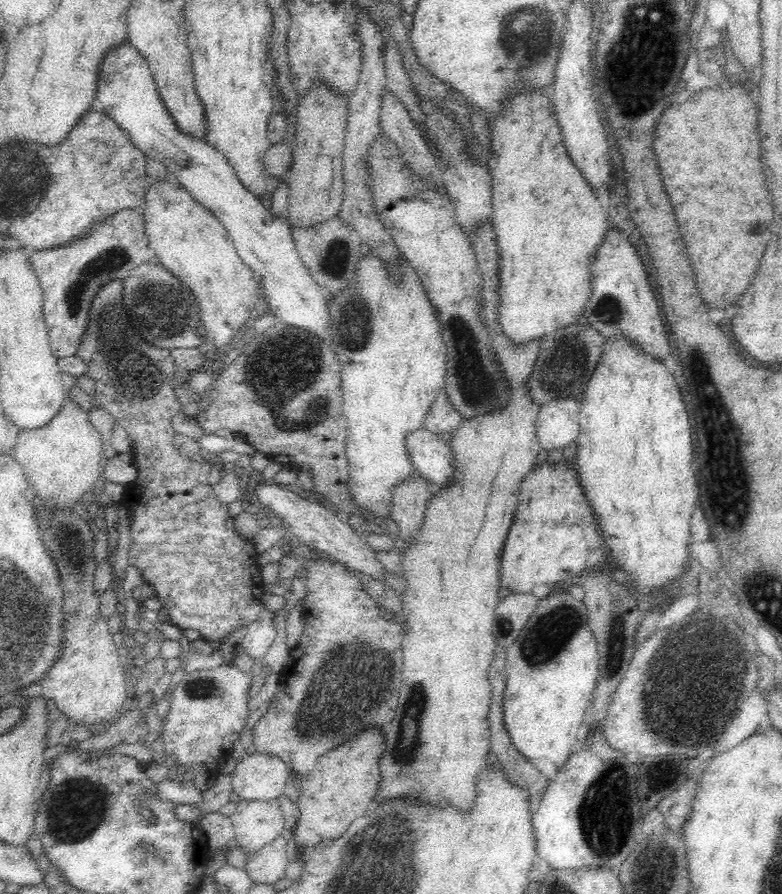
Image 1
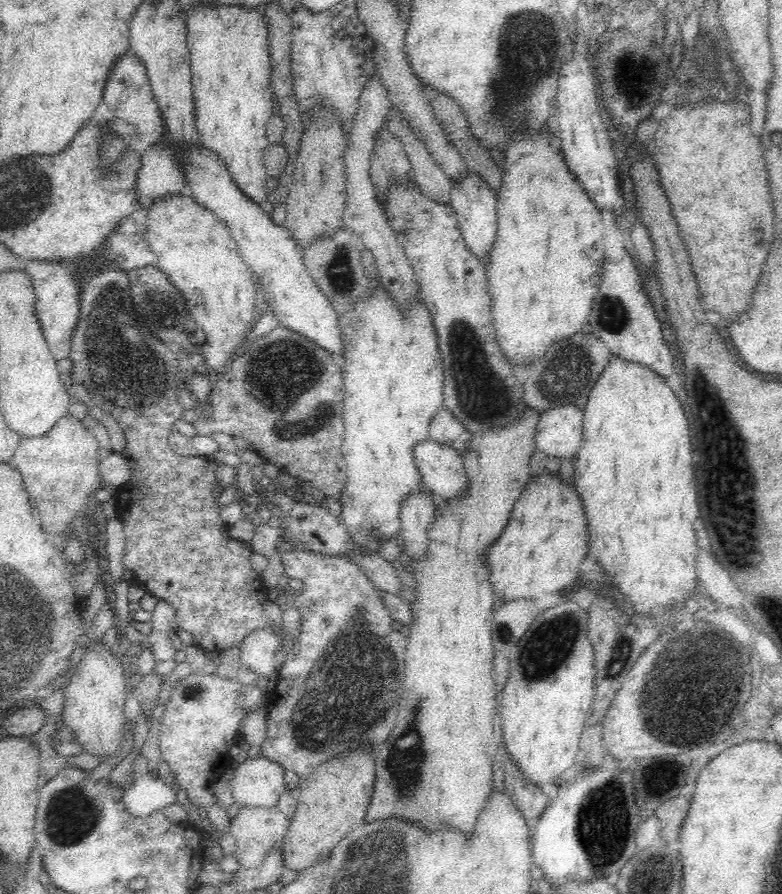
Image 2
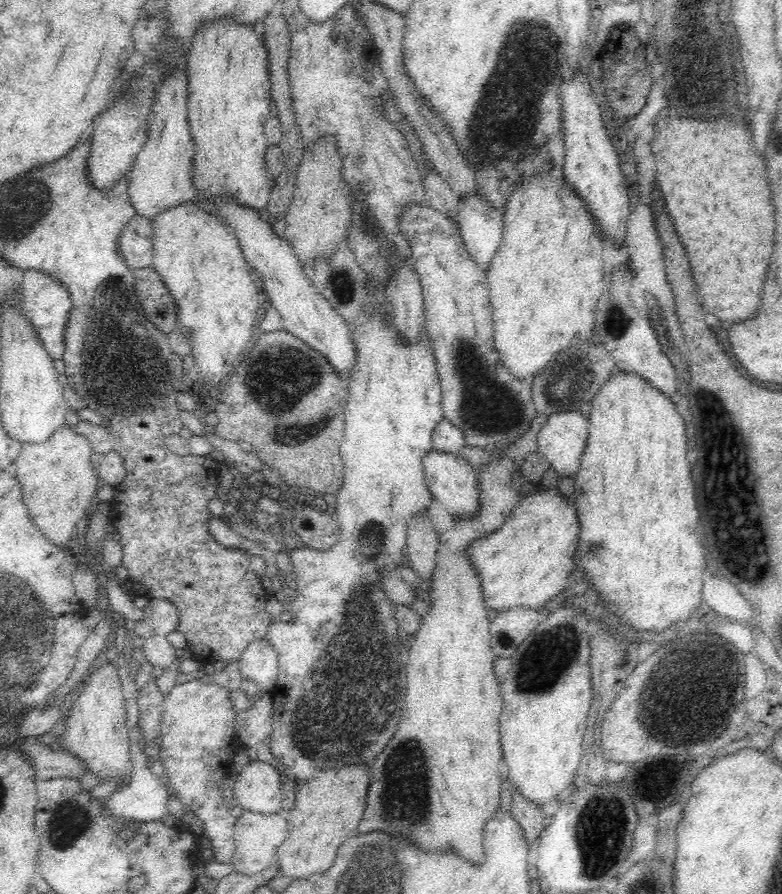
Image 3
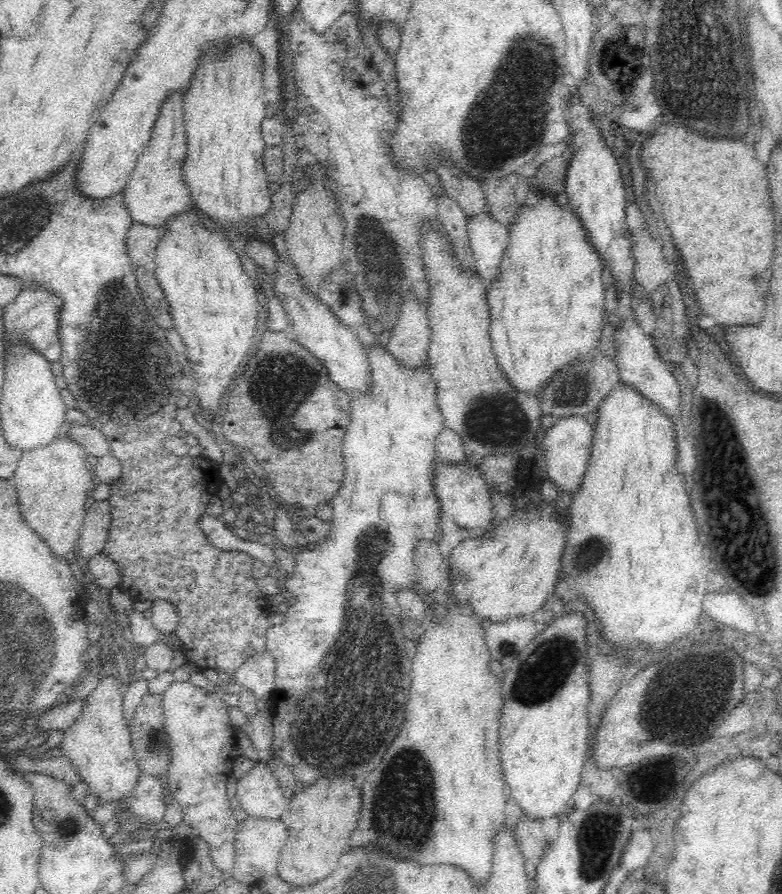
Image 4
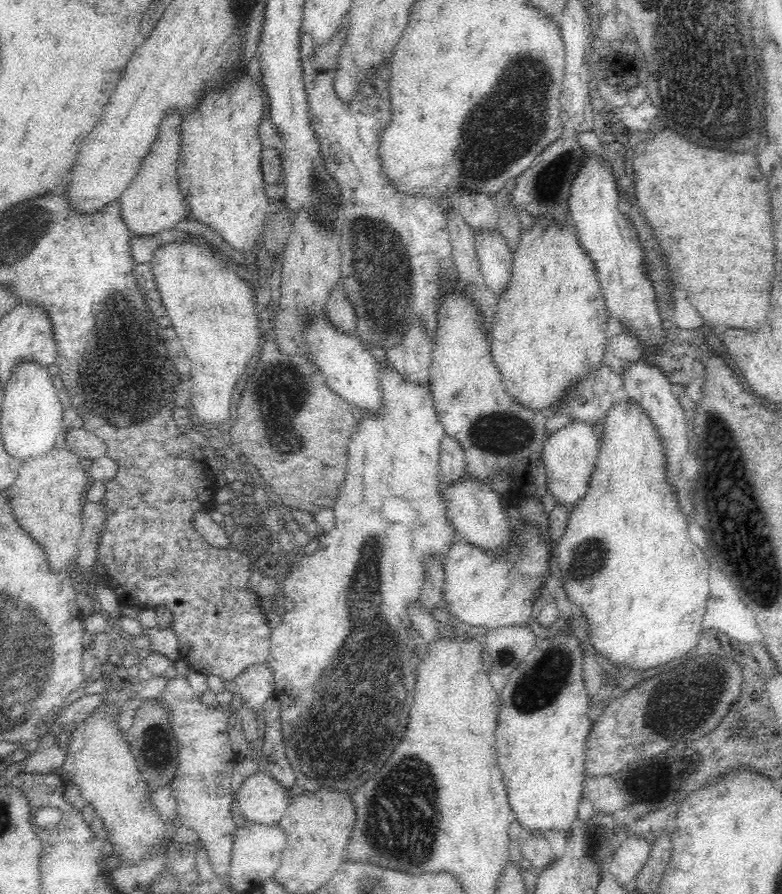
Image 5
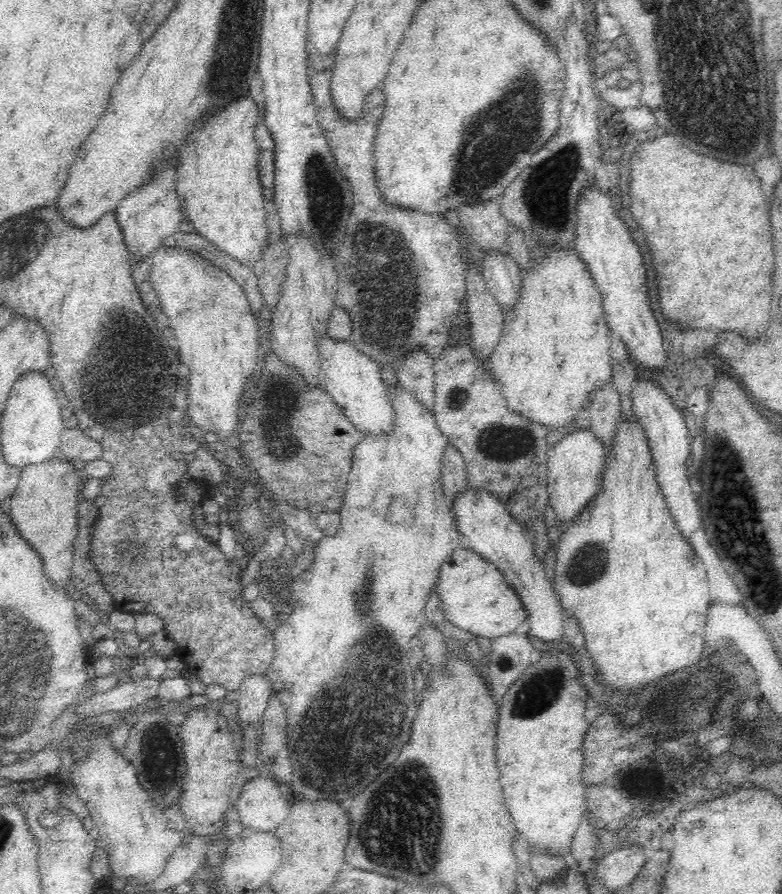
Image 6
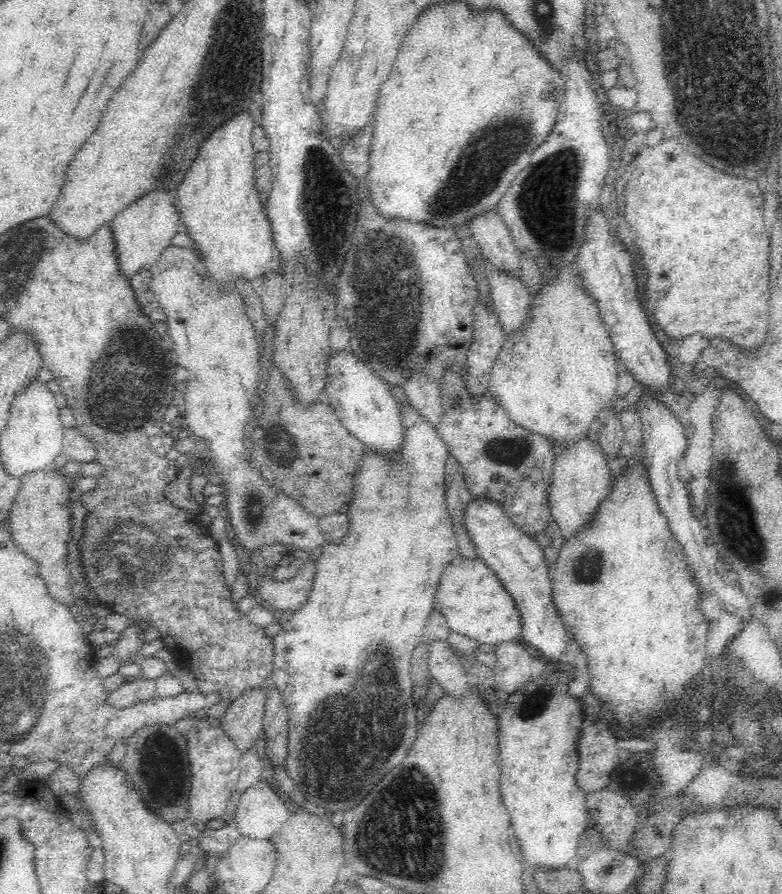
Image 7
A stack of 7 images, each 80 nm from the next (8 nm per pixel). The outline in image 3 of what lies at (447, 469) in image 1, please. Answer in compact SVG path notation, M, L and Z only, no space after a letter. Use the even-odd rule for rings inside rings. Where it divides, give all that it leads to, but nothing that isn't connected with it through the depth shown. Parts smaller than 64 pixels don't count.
M432 449L424 455L423 465L428 490L433 498L444 506L450 516L470 520L477 515L481 497L478 472L462 455L441 453Z

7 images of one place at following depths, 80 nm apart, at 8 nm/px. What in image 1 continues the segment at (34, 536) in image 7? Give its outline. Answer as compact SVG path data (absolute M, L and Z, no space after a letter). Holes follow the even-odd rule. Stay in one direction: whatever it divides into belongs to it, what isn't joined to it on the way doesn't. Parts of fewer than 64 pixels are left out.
M70 398L64 404L58 416L50 421L45 427L37 428L31 431L19 431L17 443L9 452L14 460L20 464L24 470L27 482L34 486L36 496L44 502L50 513L56 509L72 509L76 502L80 500L88 501L91 498L91 492L94 484L102 475L102 463L105 459L105 448L100 439L100 433L88 423L89 412L80 410Z

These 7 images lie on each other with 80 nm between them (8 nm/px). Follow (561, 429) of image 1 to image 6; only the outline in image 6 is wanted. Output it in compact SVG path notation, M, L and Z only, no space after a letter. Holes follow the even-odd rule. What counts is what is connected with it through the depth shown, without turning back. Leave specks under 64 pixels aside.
M579 429L564 436L547 451L549 506L564 529L571 525L571 522L588 506L588 503L591 503L599 491L606 470L607 450L592 431Z

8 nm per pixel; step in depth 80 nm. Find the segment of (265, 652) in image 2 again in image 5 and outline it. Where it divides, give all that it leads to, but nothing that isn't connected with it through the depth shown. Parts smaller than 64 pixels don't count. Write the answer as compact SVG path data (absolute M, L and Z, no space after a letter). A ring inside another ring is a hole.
M267 662L247 668L234 681L244 706L253 712L262 710L264 703L275 696L274 679Z

